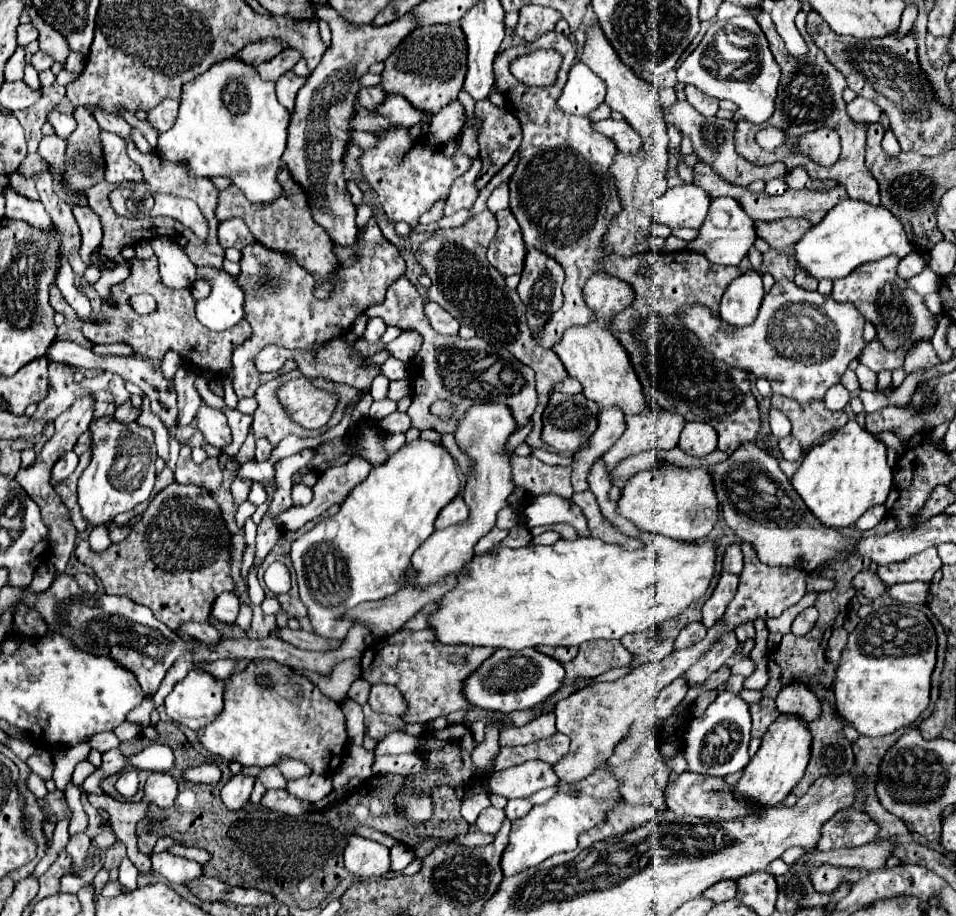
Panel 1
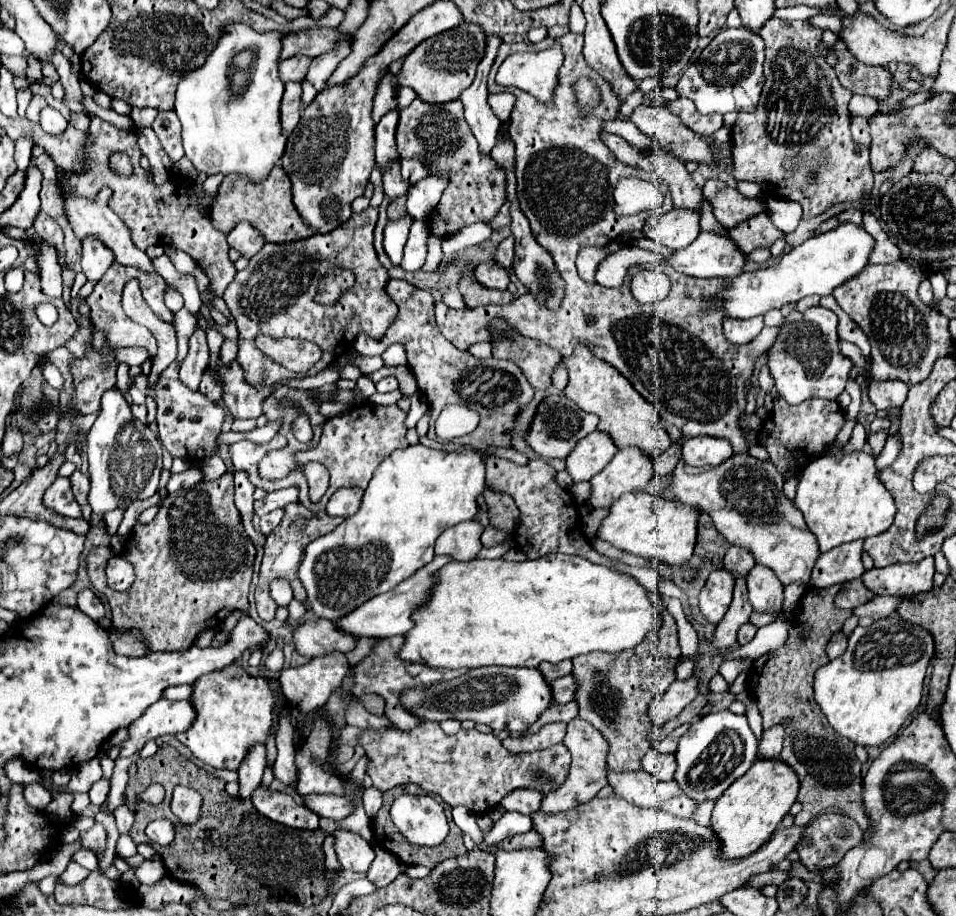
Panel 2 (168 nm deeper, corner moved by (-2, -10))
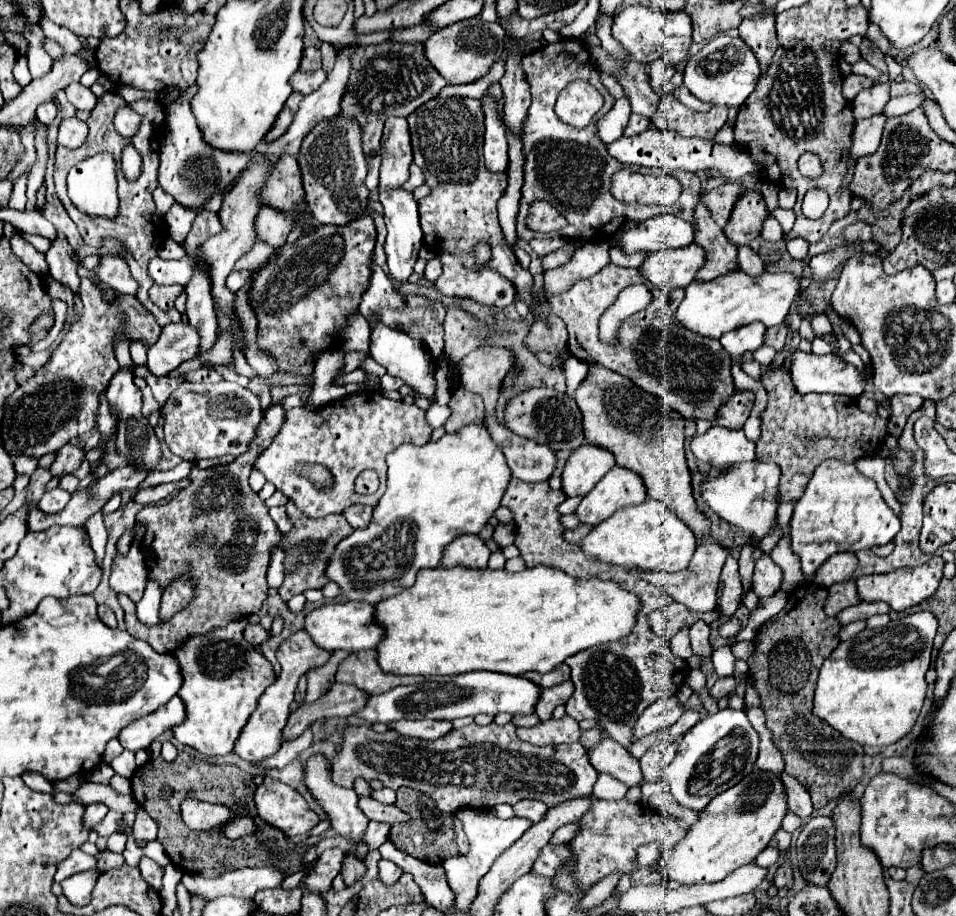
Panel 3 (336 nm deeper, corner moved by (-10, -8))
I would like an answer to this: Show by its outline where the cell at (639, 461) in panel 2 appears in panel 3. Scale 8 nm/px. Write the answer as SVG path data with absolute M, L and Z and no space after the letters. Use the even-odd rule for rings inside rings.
M614 466L596 486L594 490L582 498L574 514L580 524L596 526L612 516L616 510L624 506L634 506L646 500L646 486L634 472L626 472L626 468Z

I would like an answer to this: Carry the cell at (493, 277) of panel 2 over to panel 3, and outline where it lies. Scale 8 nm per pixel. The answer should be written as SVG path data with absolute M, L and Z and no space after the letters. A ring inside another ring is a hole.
M480 242L472 251L473 256L478 262L478 270L470 272L468 268L462 268L462 264L458 264L458 260L454 260L454 256L450 254L440 254L438 258L442 260L442 266L444 266L444 272L442 276L436 280L436 290L444 296L452 296L452 298L470 298L474 302L480 302L484 306L498 306L498 308L504 308L508 304L514 302L514 288L510 288L510 284L506 284L506 280L502 280L502 276L498 276L498 272L490 272L486 268L486 262L490 260L490 246L486 242Z

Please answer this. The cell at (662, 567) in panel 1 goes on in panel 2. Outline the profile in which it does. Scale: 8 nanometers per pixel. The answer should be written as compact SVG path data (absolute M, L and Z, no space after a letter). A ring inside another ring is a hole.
M546 554L542 558L524 560L524 562L508 562L504 558L500 558L500 560L474 558L474 560L468 560L468 562L448 562L446 566L442 566L438 576L440 576L440 582L432 590L430 602L422 610L418 610L418 614L414 614L416 626L406 634L406 642L404 642L404 648L402 648L404 660L410 660L410 662L424 660L428 666L434 666L434 668L462 668L462 666L480 668L480 666L492 666L492 664L496 664L496 666L534 666L536 668L536 666L540 666L542 660L556 664L560 660L574 658L578 654L588 654L588 652L594 652L594 650L598 650L598 652L622 652L622 650L638 646L638 642L642 642L650 632L658 630L662 626L660 612L666 610L662 594L658 594L658 600L652 602L648 590L642 584L638 584L636 578L608 570L608 566L594 564L586 558L568 556L568 554Z

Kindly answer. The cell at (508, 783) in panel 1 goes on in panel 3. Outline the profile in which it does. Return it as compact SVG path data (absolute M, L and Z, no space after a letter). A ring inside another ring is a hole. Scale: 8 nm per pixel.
M520 800L520 802L514 804L512 808L514 808L514 816L526 818L526 820L530 820L532 824L538 824L540 820L544 820L544 816L546 816L546 812L548 812L546 804L538 802L538 800Z

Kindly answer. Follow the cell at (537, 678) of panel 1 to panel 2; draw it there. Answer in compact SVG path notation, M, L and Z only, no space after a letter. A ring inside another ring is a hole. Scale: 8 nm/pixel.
M482 666L426 690L406 690L402 702L410 704L410 710L426 720L474 720L476 724L488 724L492 730L526 732L552 706L552 686L538 668Z

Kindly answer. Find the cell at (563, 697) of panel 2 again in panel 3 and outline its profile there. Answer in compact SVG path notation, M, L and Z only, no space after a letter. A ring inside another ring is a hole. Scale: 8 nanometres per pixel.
M562 682L558 686L552 686L552 688L546 688L540 692L540 698L538 698L538 704L536 704L536 714L538 718L544 722L544 720L550 720L550 712L560 706L560 704L566 704L566 700L572 696L574 692L574 686L572 682Z

